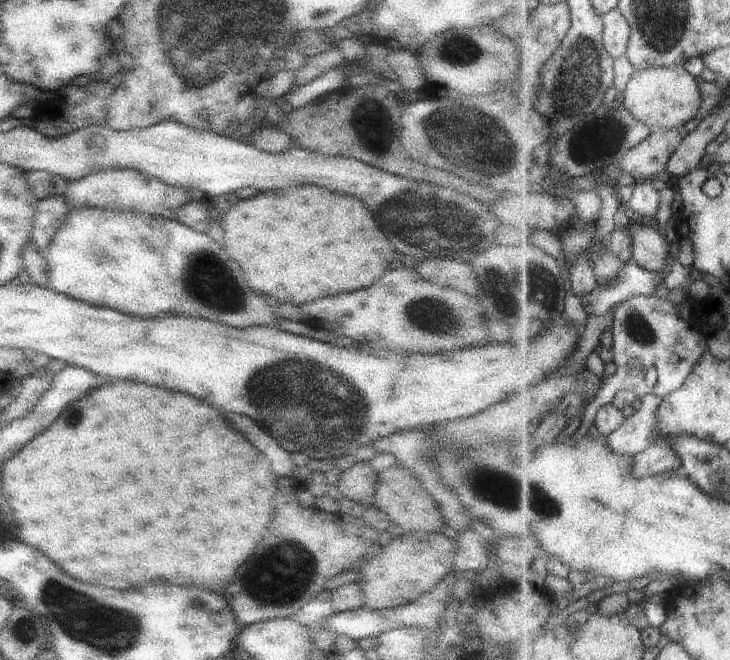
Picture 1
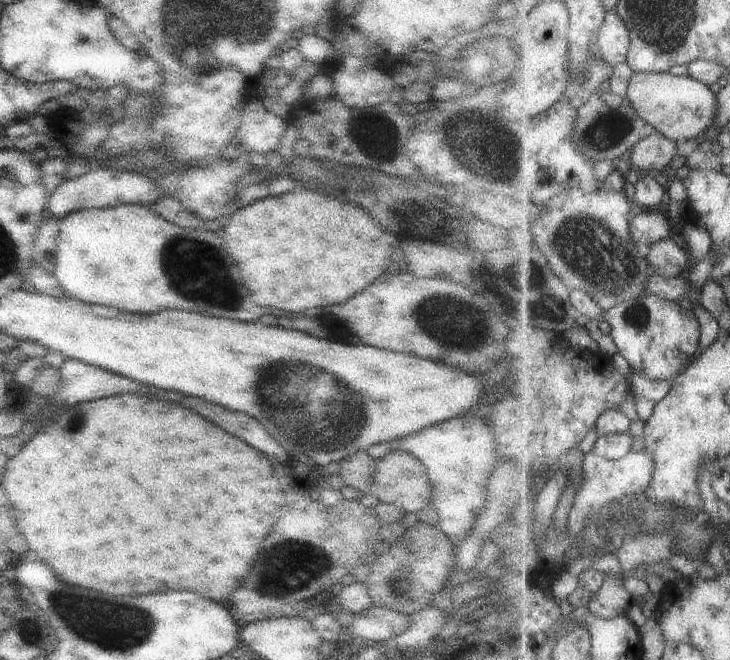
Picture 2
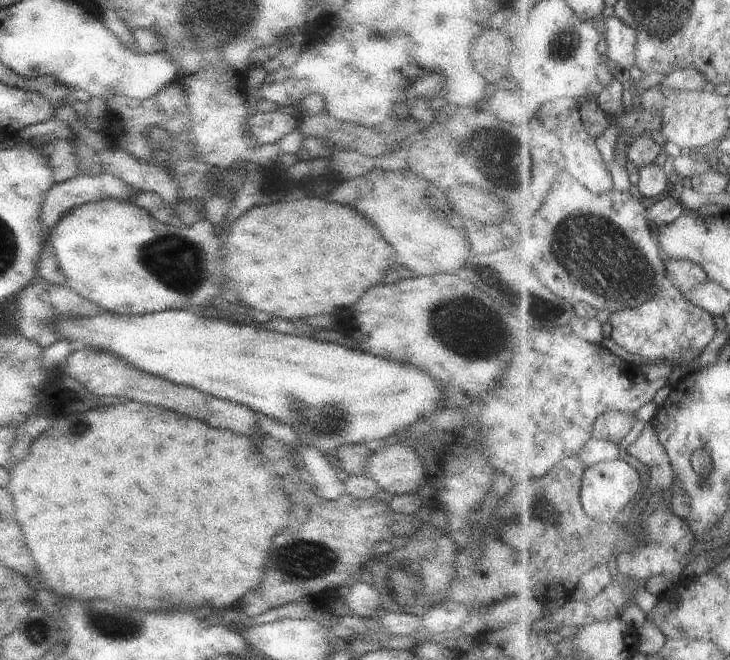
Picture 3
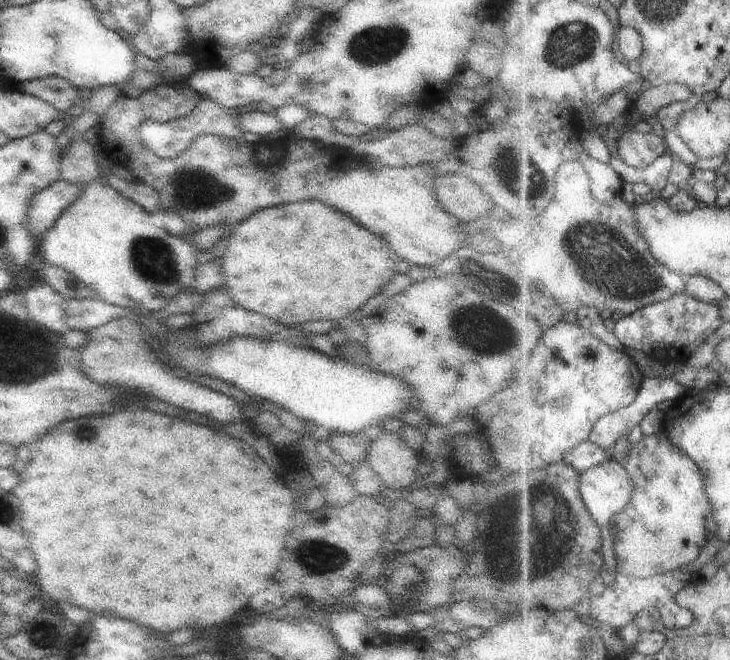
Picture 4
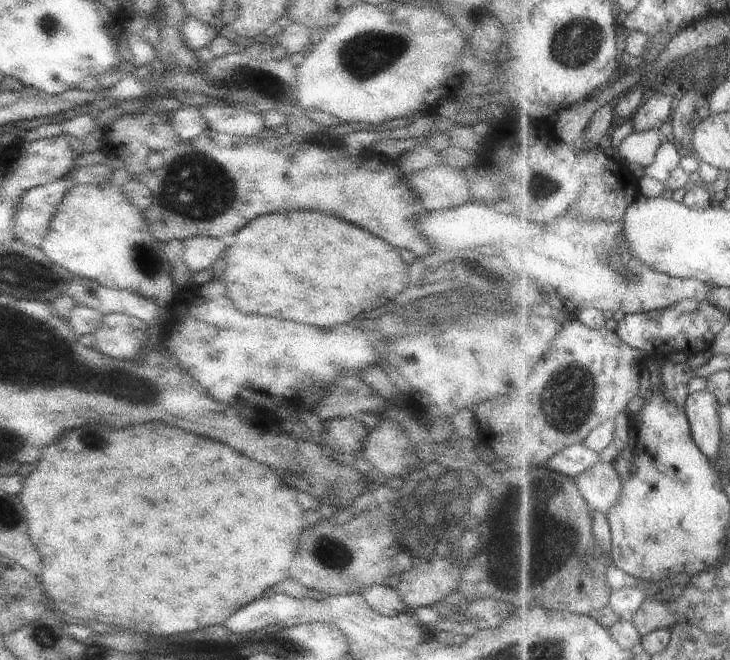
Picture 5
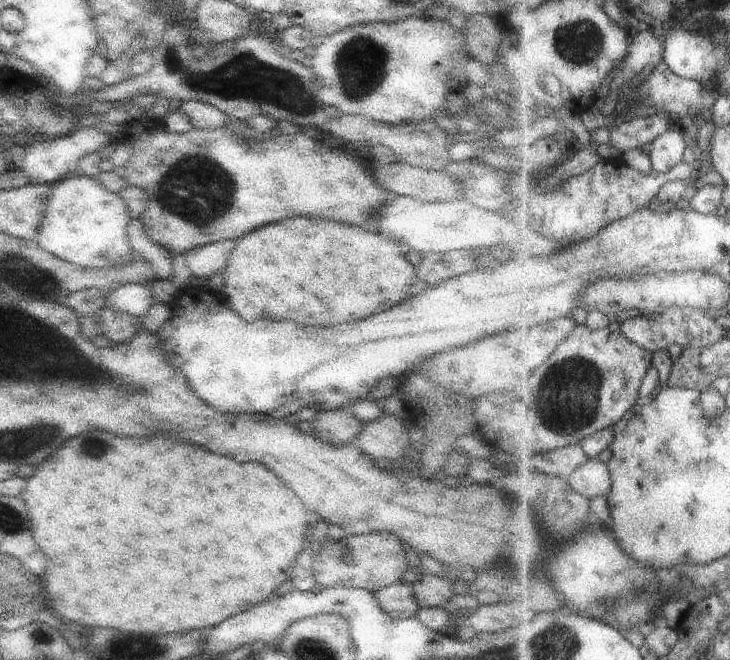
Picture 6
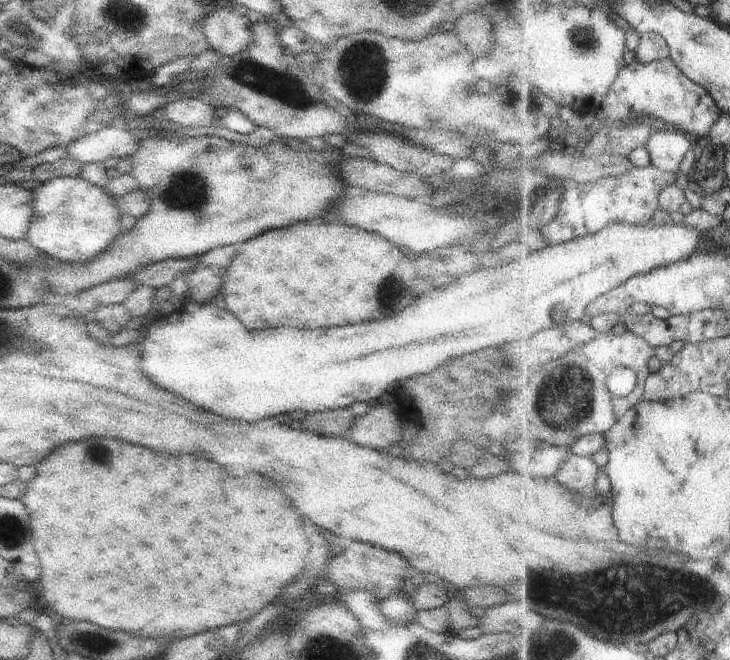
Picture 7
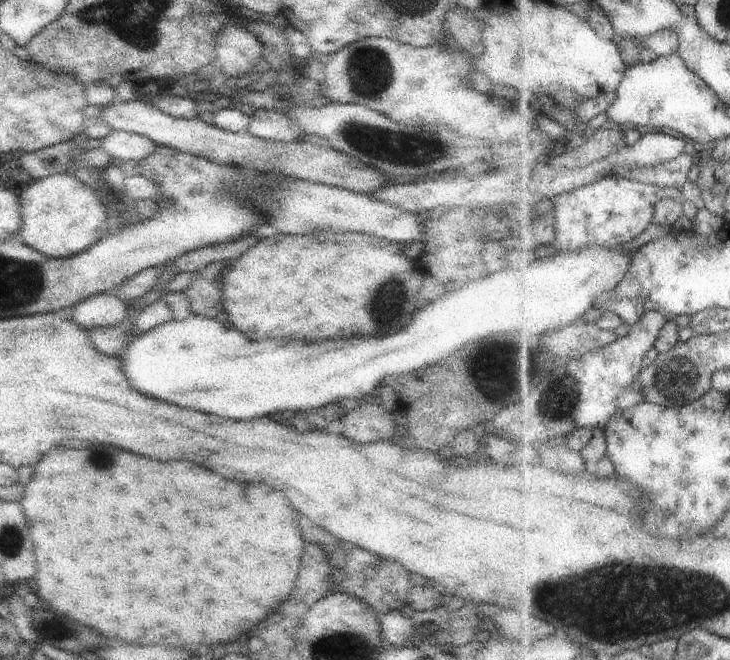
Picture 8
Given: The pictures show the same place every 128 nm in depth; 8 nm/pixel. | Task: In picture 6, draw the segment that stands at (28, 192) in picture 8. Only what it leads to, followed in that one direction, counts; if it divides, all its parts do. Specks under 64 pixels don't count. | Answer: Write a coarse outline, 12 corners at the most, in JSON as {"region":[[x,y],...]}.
{"region":[[72,173],[53,184],[35,242],[85,269],[141,259],[124,199]]}

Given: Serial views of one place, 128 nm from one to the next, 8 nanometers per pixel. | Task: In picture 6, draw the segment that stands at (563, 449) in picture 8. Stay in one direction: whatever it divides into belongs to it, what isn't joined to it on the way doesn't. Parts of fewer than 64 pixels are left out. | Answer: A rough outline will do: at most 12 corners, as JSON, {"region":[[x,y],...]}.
{"region":[[590,459],[567,480],[589,500],[608,497],[609,466]]}

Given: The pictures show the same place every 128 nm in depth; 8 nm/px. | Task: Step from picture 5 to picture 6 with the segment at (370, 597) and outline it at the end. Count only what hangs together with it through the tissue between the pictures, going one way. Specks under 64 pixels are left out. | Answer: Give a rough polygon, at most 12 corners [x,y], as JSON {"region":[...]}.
{"region":[[408,583],[374,593],[377,605],[391,619],[417,615]]}

